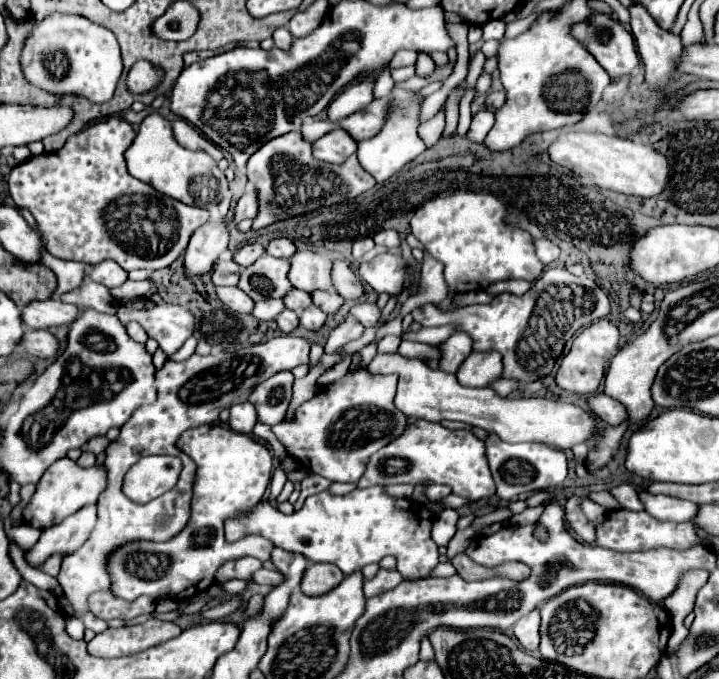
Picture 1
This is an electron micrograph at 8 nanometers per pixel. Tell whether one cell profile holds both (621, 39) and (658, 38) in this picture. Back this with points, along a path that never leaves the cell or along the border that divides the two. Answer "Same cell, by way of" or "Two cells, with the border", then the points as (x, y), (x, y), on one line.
Two cells, with the border (627, 27), (628, 29), (630, 29), (631, 34), (634, 36), (635, 44), (637, 45), (637, 52), (639, 53), (639, 58), (641, 58), (642, 63)

